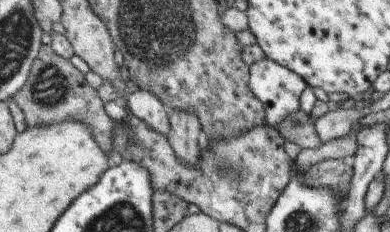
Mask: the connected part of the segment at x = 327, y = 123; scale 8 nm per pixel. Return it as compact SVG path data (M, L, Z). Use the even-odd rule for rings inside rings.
M351 104L341 108L332 108L327 114L316 119L315 128L323 143L330 139L340 139L348 135L354 123L360 121L361 111Z

